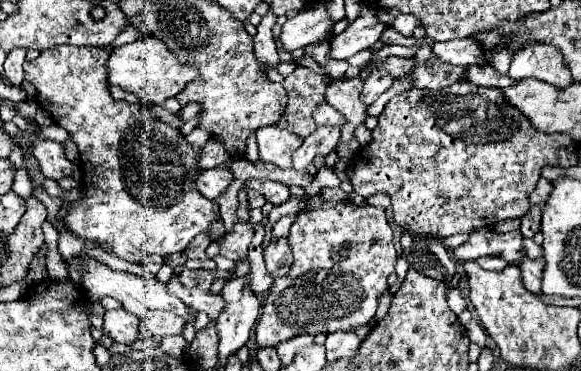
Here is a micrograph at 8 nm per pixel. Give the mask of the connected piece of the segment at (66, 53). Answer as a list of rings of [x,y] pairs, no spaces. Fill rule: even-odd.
[[[57,46],[57,48],[49,48],[49,50],[41,52],[37,60],[23,64],[25,80],[29,80],[29,82],[37,88],[37,92],[39,92],[39,94],[37,94],[37,102],[39,102],[47,112],[51,112],[55,124],[63,126],[63,128],[71,134],[71,140],[73,140],[73,142],[77,144],[77,148],[79,148],[79,166],[85,168],[85,172],[83,172],[83,182],[81,182],[81,192],[83,192],[83,196],[75,202],[75,206],[67,212],[67,216],[65,216],[63,220],[65,220],[65,224],[67,224],[75,234],[79,234],[81,238],[87,238],[87,240],[91,240],[91,242],[97,242],[97,244],[105,246],[111,254],[115,254],[115,256],[119,256],[119,258],[123,258],[123,260],[127,260],[127,262],[140,262],[138,264],[142,266],[144,266],[144,263],[150,262],[164,264],[166,256],[173,254],[173,252],[183,252],[183,250],[189,246],[189,242],[191,242],[199,232],[203,232],[203,230],[209,228],[209,224],[219,216],[219,208],[217,208],[215,202],[211,202],[211,200],[207,200],[205,196],[201,196],[199,190],[195,188],[195,180],[197,180],[197,176],[199,176],[199,172],[201,172],[201,168],[199,168],[199,164],[197,164],[199,154],[201,154],[201,148],[195,148],[195,146],[187,144],[187,142],[185,142],[185,136],[183,136],[177,128],[171,128],[171,126],[159,122],[159,120],[151,114],[151,110],[147,110],[145,106],[127,104],[127,102],[123,102],[123,100],[113,100],[113,98],[111,98],[111,92],[109,92],[109,86],[107,86],[107,68],[105,68],[107,58],[109,58],[109,48]]]

